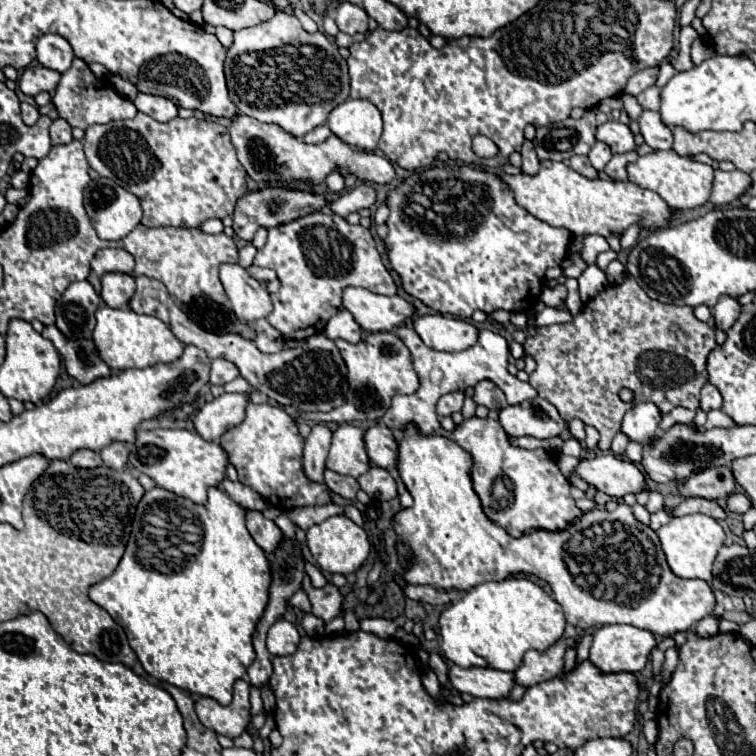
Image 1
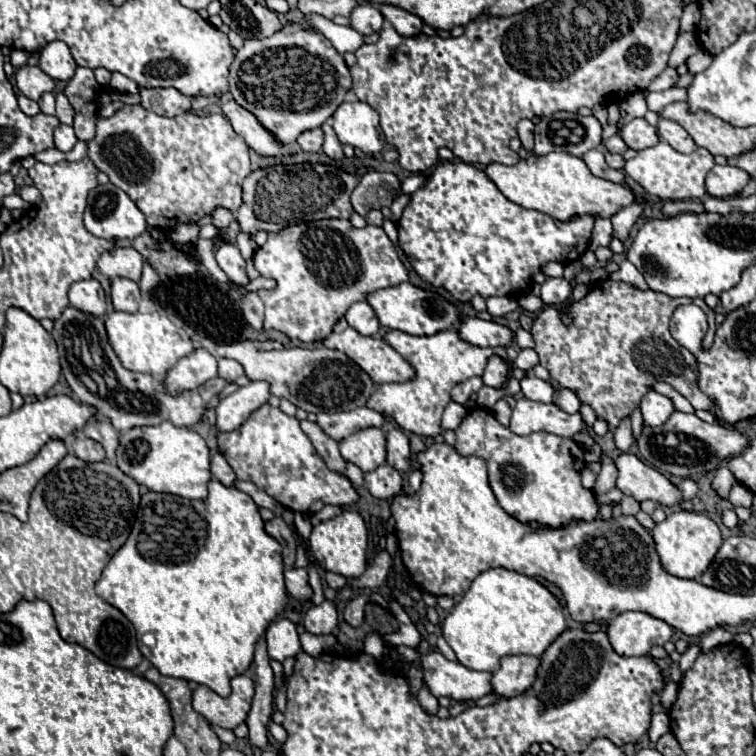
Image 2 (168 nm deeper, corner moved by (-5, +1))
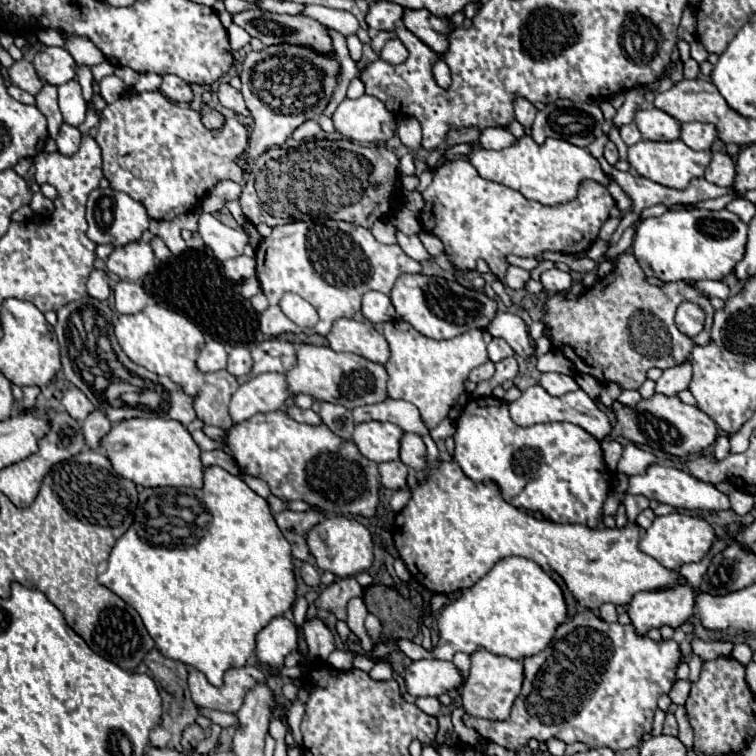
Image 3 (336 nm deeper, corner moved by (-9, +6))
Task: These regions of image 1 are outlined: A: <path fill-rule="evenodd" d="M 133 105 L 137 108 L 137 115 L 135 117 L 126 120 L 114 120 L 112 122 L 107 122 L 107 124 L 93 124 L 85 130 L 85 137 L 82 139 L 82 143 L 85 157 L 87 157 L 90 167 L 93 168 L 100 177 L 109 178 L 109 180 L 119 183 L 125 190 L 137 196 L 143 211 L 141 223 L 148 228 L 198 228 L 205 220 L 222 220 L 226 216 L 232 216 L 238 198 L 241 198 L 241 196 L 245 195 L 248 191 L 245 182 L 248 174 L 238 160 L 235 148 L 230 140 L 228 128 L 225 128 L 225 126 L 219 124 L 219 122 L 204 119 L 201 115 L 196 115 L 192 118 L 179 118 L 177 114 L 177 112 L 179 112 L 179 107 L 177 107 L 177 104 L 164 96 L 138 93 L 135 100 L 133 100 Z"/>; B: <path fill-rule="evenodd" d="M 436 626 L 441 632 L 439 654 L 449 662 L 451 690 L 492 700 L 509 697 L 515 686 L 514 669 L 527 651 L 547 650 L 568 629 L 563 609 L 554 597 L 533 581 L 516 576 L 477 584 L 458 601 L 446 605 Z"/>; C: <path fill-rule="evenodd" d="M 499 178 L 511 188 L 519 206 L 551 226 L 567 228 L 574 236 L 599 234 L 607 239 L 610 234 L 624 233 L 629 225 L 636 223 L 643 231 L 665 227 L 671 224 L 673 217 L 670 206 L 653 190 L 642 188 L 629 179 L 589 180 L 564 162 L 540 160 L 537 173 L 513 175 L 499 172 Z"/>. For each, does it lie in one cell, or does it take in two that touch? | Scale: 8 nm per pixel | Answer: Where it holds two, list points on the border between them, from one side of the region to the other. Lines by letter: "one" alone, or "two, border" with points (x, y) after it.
A: two, border (137, 111), (147, 113), (159, 121), (167, 121), (177, 116)
B: two, border (449, 664), (453, 662), (462, 667), (492, 667), (512, 673)
C: one

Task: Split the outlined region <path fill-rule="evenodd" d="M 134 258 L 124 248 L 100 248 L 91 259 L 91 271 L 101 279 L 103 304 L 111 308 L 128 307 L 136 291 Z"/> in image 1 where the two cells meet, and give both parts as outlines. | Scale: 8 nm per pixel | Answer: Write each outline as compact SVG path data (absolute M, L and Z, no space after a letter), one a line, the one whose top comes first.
M117 245L100 248L90 262L91 271L99 277L103 277L108 272L134 275L134 266L133 256L128 250Z
M108 272L100 277L103 304L111 308L128 307L131 297L136 291L136 280L134 275L122 272Z

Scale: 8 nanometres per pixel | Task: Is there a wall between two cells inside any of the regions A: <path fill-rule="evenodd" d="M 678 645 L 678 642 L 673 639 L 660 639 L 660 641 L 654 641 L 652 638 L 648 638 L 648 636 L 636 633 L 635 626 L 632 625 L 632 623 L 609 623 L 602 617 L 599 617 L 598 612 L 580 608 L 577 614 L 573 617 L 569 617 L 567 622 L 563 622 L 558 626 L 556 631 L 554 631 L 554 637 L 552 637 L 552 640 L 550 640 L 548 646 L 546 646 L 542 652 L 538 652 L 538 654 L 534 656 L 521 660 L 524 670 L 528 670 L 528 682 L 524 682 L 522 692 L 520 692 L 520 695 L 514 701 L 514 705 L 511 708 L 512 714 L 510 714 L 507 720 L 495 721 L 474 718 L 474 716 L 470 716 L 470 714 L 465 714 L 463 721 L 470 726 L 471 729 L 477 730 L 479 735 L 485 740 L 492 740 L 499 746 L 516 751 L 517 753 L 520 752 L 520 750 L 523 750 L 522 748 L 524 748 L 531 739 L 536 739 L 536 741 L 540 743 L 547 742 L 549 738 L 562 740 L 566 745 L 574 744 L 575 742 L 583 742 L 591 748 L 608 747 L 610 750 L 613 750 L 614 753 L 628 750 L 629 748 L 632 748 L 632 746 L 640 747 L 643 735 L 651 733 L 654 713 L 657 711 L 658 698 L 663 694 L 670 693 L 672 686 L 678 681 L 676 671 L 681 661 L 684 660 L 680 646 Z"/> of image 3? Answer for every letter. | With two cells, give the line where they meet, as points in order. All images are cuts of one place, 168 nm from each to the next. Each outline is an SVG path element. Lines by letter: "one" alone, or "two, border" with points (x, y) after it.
A: one

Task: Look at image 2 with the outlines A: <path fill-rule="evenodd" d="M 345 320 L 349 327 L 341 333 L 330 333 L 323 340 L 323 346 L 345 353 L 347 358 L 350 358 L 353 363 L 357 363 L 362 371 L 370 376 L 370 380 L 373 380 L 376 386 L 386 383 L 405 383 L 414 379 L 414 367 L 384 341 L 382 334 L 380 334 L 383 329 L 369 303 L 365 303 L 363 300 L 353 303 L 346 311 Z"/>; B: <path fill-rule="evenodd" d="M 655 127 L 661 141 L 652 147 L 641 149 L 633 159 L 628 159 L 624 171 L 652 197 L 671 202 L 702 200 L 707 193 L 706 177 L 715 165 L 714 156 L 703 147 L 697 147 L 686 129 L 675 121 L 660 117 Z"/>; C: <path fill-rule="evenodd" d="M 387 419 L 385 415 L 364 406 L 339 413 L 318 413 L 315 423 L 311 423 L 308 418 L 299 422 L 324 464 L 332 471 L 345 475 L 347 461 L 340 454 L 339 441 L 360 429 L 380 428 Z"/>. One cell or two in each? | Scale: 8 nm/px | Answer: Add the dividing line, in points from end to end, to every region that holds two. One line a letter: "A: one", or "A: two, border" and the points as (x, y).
A: two, border (349, 327), (355, 328), (364, 335), (380, 334)
B: two, border (661, 140), (665, 140), (676, 150), (685, 153), (697, 147)
C: two, border (317, 422), (318, 426), (326, 434), (338, 442)

